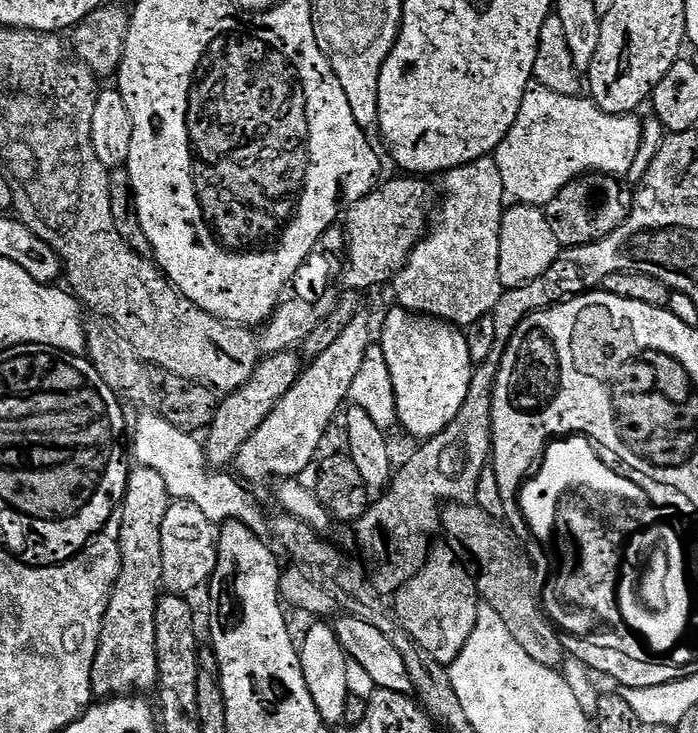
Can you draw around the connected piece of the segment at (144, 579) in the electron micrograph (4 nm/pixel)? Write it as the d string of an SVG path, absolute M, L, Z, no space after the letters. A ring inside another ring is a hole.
M136 466L129 471L124 503L118 509L122 570L110 594L98 638L98 650L92 667L93 697L148 694L144 692L157 687L154 614L158 599L156 584L158 588L162 581L162 518L166 518L169 503L166 484L154 470Z

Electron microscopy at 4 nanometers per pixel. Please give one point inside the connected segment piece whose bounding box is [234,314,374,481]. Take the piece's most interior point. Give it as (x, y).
(284, 445)

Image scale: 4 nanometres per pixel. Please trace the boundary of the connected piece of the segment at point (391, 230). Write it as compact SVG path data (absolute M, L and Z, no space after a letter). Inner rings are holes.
M400 178L404 180L388 180L381 183L379 186L369 190L362 196L358 202L354 202L346 209L346 220L348 216L348 272L341 271L338 276L339 283L343 285L347 291L359 292L361 294L367 293L367 288L376 288L379 284L387 285L389 281L395 277L396 273L400 271L400 267L408 261L408 255L412 253L412 249L416 247L417 242L423 237L426 231L426 220L424 224L424 211L428 208L428 188L423 179L420 178Z

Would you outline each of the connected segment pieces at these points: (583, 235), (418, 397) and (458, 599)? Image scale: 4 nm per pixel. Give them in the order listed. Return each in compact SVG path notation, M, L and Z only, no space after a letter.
M589 172L562 186L562 190L558 190L556 197L543 209L544 217L550 222L550 230L554 230L554 238L558 238L564 248L577 248L618 230L630 207L629 189L627 192L620 184L623 183L615 176Z
M392 306L384 316L384 325L380 332L378 328L378 343L390 372L399 427L404 427L410 435L417 436L417 441L420 442L446 430L446 426L454 422L458 410L462 410L462 402L466 402L466 390L472 381L474 365L470 358L467 335L446 320L438 320L435 316L421 316L418 312L408 312L405 308Z
M433 547L416 576L394 593L394 615L400 627L410 634L410 638L414 638L414 642L418 642L418 646L422 646L422 650L426 650L426 654L430 654L430 658L434 658L434 662L451 666L474 630L478 593L473 573L466 567L457 549L447 547Z

